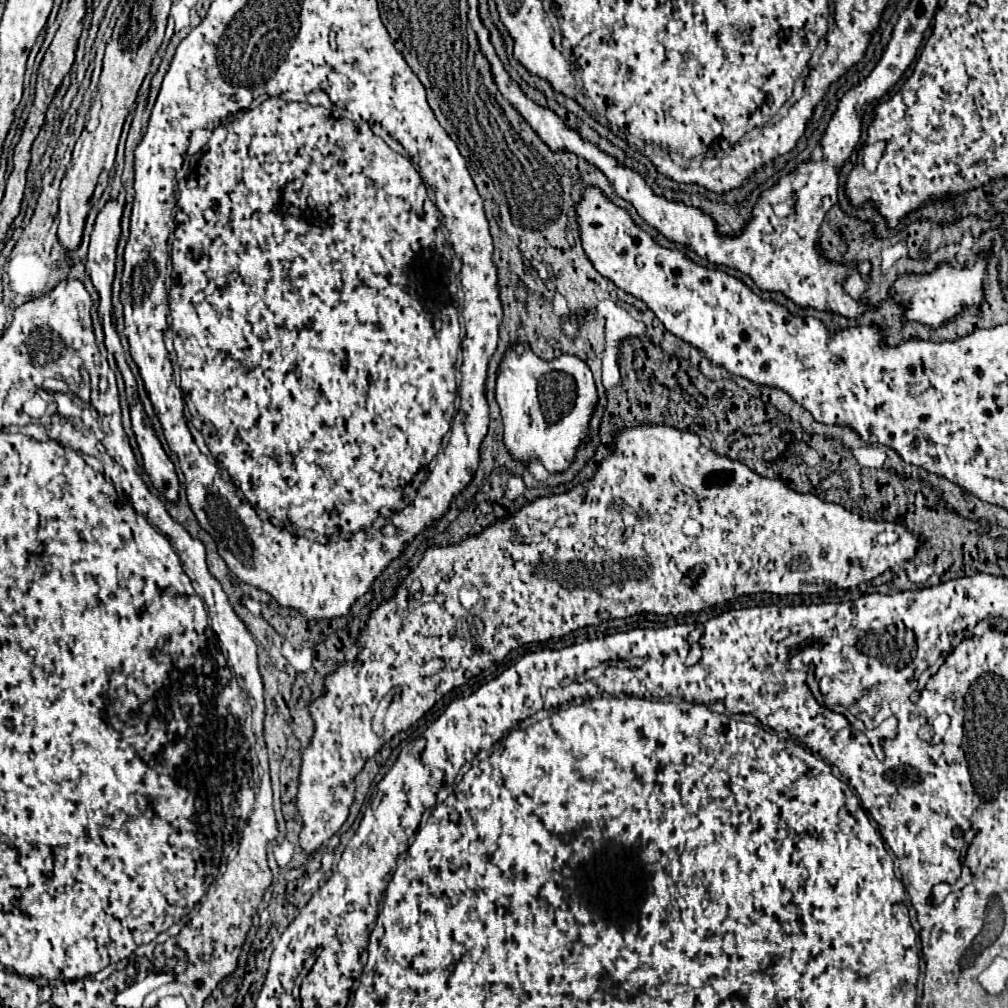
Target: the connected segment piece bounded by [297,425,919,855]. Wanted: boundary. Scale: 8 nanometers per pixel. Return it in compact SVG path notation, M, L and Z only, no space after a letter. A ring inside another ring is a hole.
M669 425L619 429L613 435L611 455L599 463L585 487L585 495L583 485L577 485L567 493L525 503L515 515L497 519L481 533L467 535L459 543L427 547L421 563L399 583L395 595L371 611L357 639L359 645L371 645L371 649L365 649L365 655L359 655L355 661L343 661L333 673L325 675L323 695L309 705L315 733L301 755L297 791L297 809L303 819L299 845L307 855L325 851L331 837L347 821L355 801L353 777L363 769L367 759L393 735L417 723L437 699L501 661L511 649L563 637L587 625L599 625L603 611L609 613L609 619L637 613L679 615L697 613L715 603L763 591L795 595L851 589L895 565L903 565L917 553L919 545L907 527L903 531L895 522L863 519L813 493L795 493L779 479L761 477L747 465L717 455L701 443L697 433L679 431ZM687 517L695 517L701 523L701 535L685 537L681 533ZM697 565L703 571L693 579L693 567ZM683 577L689 577L691 583L683 583ZM413 581L421 583L417 595L411 593ZM465 583L475 583L481 593L481 601L471 611L463 609L457 599L457 591ZM431 659L441 659L443 667L433 675L425 675L423 667ZM385 695L389 695L389 707L383 729L373 731L371 719Z

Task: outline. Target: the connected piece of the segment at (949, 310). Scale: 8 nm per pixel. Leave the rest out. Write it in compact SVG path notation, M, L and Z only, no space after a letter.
M979 257L975 267L963 267L963 269L953 269L949 265L941 265L935 273L931 275L919 275L919 277L903 277L895 281L893 285L893 295L895 301L907 301L909 309L905 311L905 319L911 321L921 321L925 325L937 327L945 319L955 317L959 309L969 303L969 305L979 305L983 299L983 283L985 283L985 257Z

